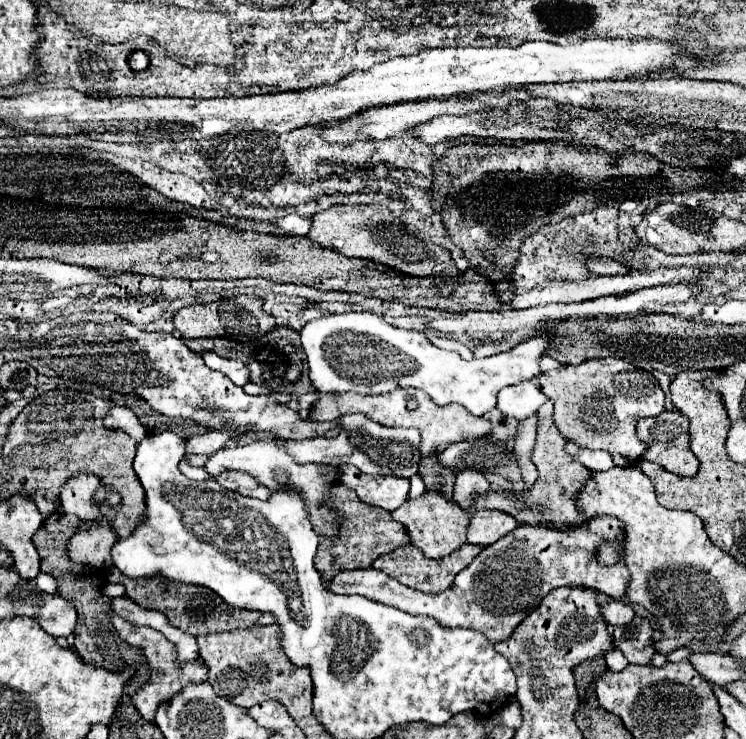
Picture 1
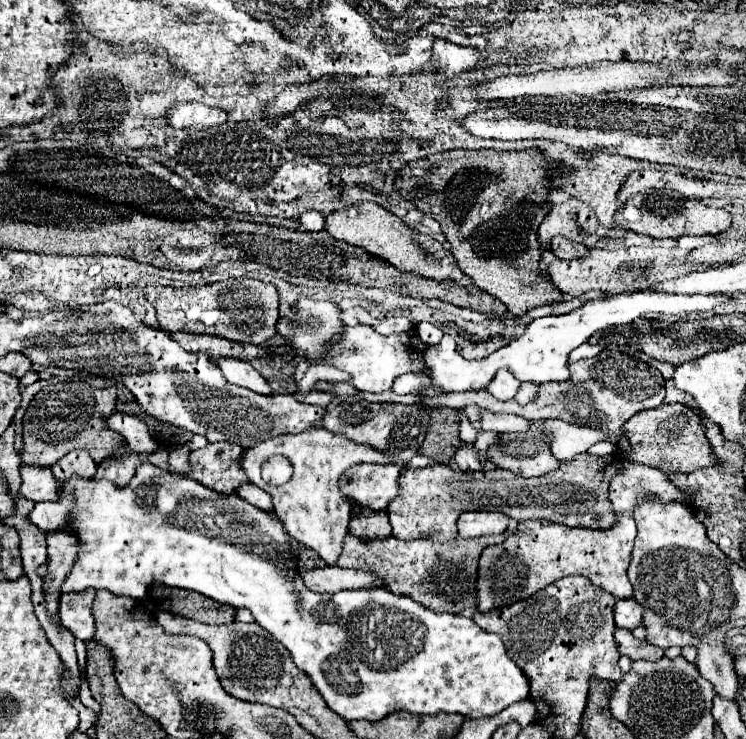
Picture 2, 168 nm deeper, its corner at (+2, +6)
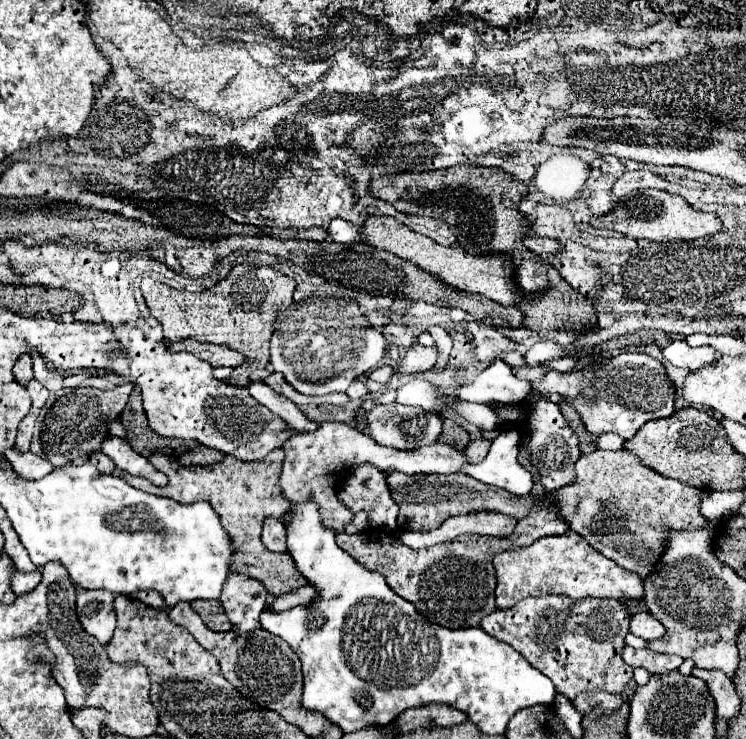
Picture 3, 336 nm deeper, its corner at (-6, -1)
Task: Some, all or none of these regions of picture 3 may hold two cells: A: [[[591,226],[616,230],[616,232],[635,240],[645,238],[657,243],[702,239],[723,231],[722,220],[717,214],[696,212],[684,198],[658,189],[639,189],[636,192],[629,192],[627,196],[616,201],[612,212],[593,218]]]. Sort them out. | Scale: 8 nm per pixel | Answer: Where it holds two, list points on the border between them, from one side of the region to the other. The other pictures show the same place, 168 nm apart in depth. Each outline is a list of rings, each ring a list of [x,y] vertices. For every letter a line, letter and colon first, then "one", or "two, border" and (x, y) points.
A: one

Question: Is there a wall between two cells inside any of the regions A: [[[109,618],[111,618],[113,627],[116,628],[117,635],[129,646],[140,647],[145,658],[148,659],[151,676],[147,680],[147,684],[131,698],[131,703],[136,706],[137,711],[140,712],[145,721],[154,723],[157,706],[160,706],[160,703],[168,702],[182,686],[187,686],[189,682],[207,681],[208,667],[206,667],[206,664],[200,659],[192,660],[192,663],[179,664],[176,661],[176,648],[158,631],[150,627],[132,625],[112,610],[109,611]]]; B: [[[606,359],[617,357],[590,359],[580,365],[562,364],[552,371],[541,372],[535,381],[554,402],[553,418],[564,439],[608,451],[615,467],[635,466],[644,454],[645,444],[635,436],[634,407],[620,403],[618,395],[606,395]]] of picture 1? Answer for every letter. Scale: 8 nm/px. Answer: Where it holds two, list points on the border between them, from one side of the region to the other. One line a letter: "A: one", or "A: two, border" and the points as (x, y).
A: one
B: one

